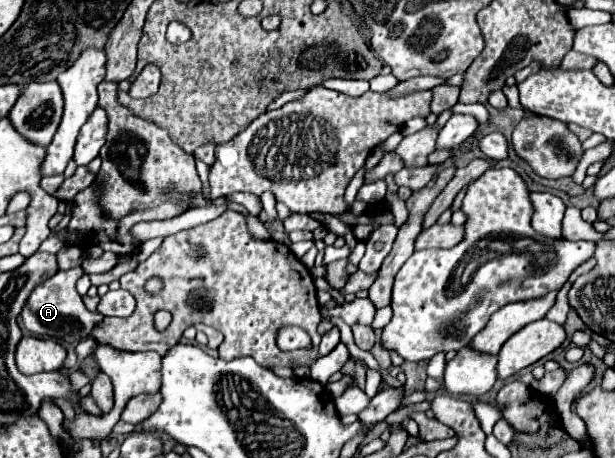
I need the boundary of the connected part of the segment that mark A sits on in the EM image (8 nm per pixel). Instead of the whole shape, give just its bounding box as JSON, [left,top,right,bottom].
[22,266,102,344]

